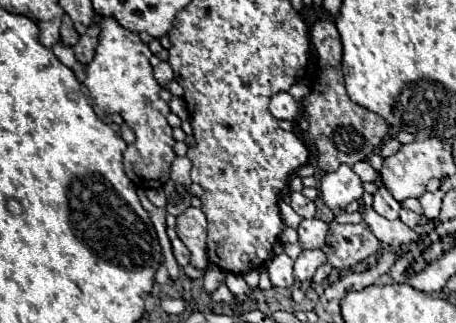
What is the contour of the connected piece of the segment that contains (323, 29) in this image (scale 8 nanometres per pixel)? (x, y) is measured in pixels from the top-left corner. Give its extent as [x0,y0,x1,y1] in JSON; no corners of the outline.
[301,21,389,173]

